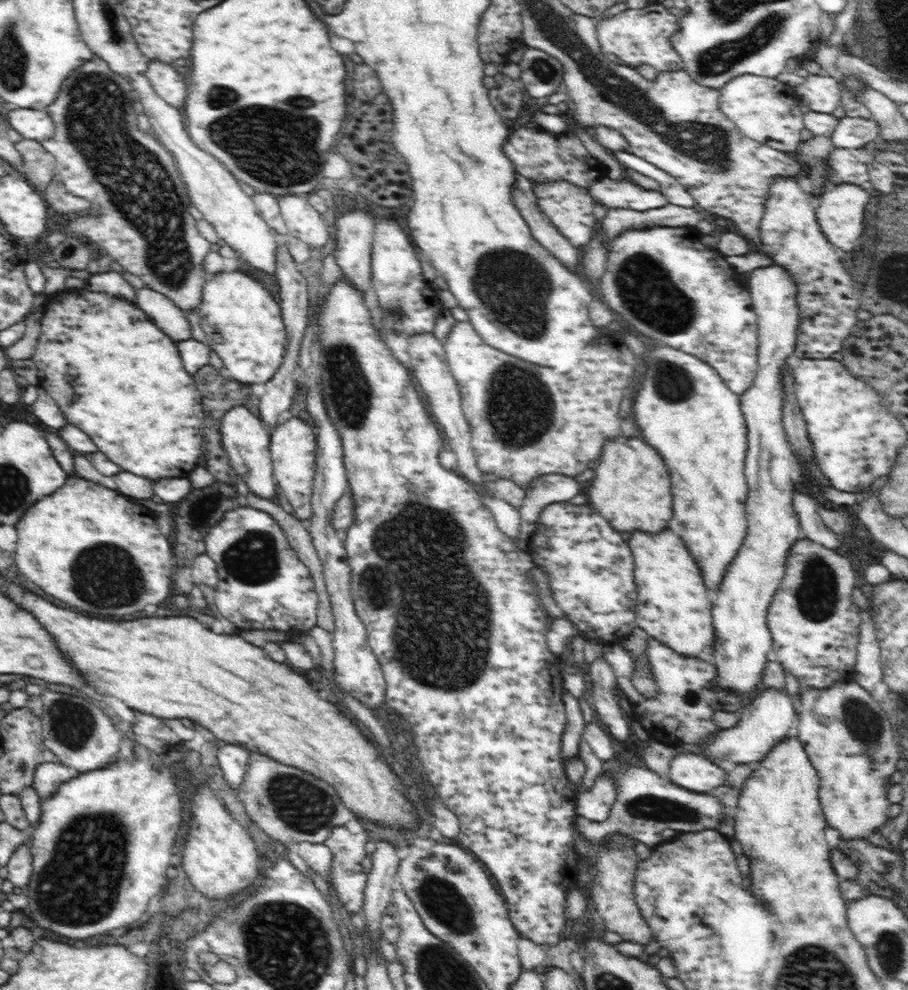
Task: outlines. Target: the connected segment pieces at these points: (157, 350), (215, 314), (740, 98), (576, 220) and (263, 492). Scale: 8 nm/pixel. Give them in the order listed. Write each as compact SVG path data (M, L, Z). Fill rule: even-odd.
M64 287L64 290L60 290L58 294L50 297L44 307L42 328L40 328L38 345L33 356L33 360L38 368L39 382L41 387L58 402L58 406L62 408L62 414L66 416L66 420L70 420L70 424L74 424L80 430L84 430L96 442L98 450L102 454L106 454L122 470L138 474L138 476L144 476L144 478L150 478L150 480L160 480L160 478L170 478L170 476L186 478L196 468L196 462L198 462L198 458L202 454L202 450L200 450L202 448L202 440L204 440L204 436L202 436L202 428L204 428L202 418L204 418L204 412L202 412L202 402L200 402L202 398L200 398L200 392L196 390L196 386L192 382L192 376L184 370L180 354L178 354L178 348L172 342L172 338L168 338L162 330L154 326L150 322L150 318L146 316L146 313L140 310L140 308L136 308L134 304L128 300L122 300L117 296L100 291L94 292L86 288L68 290L67 287ZM166 462L170 462L170 464L180 462L180 466L186 472L160 472L158 468L164 468Z
M218 272L203 284L198 306L203 329L214 330L224 339L223 345L210 346L222 359L224 373L244 384L266 383L278 370L287 344L281 308L270 292L242 272Z
M744 74L732 78L720 89L719 102L721 111L745 137L785 153L798 150L800 132L805 124L804 113L799 110L801 101L796 97L794 88L786 86L776 78Z
M565 180L554 182L534 182L532 191L539 198L541 210L548 215L548 220L574 245L575 247L586 246L592 239L592 234L598 228L599 223L594 218L594 198L587 189L574 186Z
M236 405L220 418L220 441L226 451L232 469L241 476L254 495L274 500L279 495L273 475L272 459L269 451L270 431L263 422L244 405Z

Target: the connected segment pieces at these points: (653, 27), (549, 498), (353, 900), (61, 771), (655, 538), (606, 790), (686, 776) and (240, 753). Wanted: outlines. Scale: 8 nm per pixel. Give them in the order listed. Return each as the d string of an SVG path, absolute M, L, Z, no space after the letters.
M664 8L662 12L626 9L611 17L596 19L597 39L603 53L615 54L628 66L636 68L649 65L658 72L683 70L684 63L670 42L670 37L679 27L680 19L672 14L668 16Z
M546 475L532 480L530 488L524 490L524 502L519 508L523 529L516 537L517 546L521 549L528 548L533 534L532 526L546 505L569 501L580 492L582 484L573 476Z
M345 826L332 828L330 836L325 840L325 845L332 853L332 882L335 886L339 900L343 902L345 909L351 914L361 914L364 904L364 888L366 888L367 874L362 866L362 860L366 858L366 848L364 845L368 840L368 835L363 833L353 834Z
M42 763L36 767L32 787L40 795L40 800L53 795L58 787L79 775L76 769L62 763Z
M634 530L628 544L633 553L638 589L635 626L682 656L698 658L699 652L712 652L712 594L682 538L672 530L658 534Z
M600 773L594 781L594 786L576 796L578 816L584 816L590 821L603 822L610 814L612 804L616 802L616 785L606 775Z
M676 754L670 761L670 781L690 791L708 793L726 780L729 766L716 765L706 755Z
M221 743L217 750L219 767L230 788L240 789L249 763L250 750L237 744Z

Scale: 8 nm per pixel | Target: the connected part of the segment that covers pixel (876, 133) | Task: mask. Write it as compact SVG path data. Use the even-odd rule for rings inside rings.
M843 117L831 135L836 149L862 148L880 138L880 128L874 119Z

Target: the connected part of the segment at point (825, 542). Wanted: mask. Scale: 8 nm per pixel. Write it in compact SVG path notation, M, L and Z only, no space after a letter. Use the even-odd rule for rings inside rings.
M794 488L792 507L800 521L806 539L810 539L825 548L836 550L841 546L838 535L831 531L818 514L819 503L808 494L800 493Z

